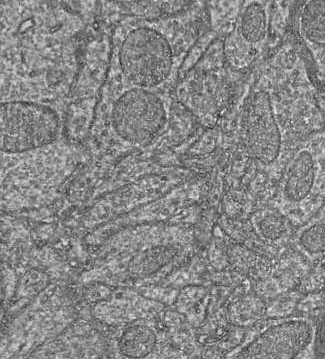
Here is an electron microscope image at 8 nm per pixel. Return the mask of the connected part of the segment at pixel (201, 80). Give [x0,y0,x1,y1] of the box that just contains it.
[175,37,232,129]

